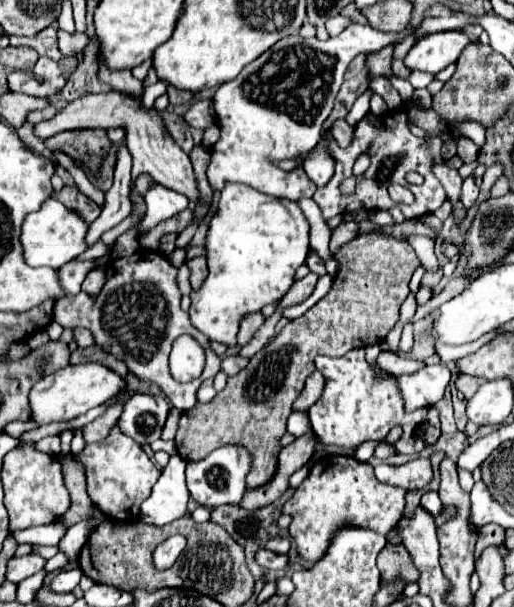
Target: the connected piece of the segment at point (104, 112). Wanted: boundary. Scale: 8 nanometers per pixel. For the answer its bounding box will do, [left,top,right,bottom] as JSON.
[34,92,198,200]

